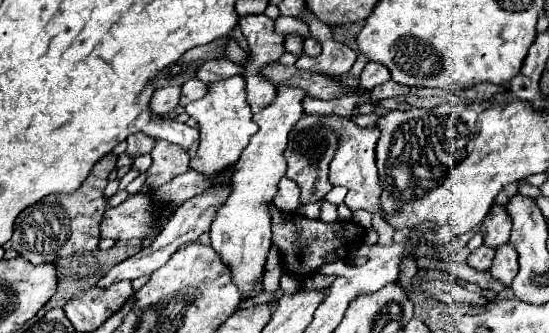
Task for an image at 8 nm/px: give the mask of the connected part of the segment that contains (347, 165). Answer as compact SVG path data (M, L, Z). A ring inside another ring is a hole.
M337 114L319 116L319 124L335 130L335 134L339 138L339 146L337 146L337 152L335 152L335 158L333 158L331 170L329 170L329 180L333 184L345 186L349 190L345 196L345 204L351 210L365 208L371 214L379 212L385 216L385 212L381 210L381 204L379 204L381 186L379 186L379 178L377 178L377 168L375 168L375 144L379 138L379 130L375 126L361 128L349 116L337 116Z

